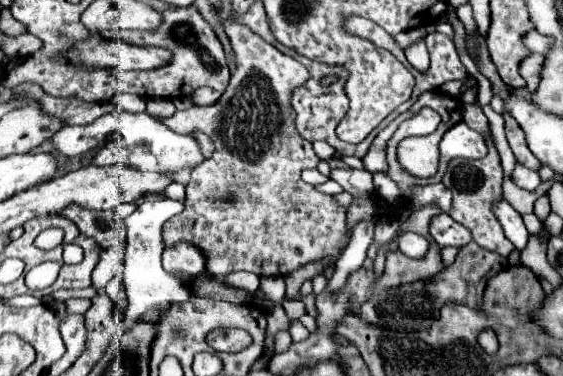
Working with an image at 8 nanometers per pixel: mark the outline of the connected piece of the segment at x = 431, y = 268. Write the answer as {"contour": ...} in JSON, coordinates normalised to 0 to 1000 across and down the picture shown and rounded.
{"contour":[[[766,649],[766,665],[758,670],[755,686],[726,686],[716,670],[691,670],[687,697],[684,697],[684,723],[677,739],[666,745],[663,777],[680,771],[680,766],[705,766],[712,755],[755,745],[762,734],[773,734],[776,723],[787,718],[783,686],[780,686],[780,654]]]}

